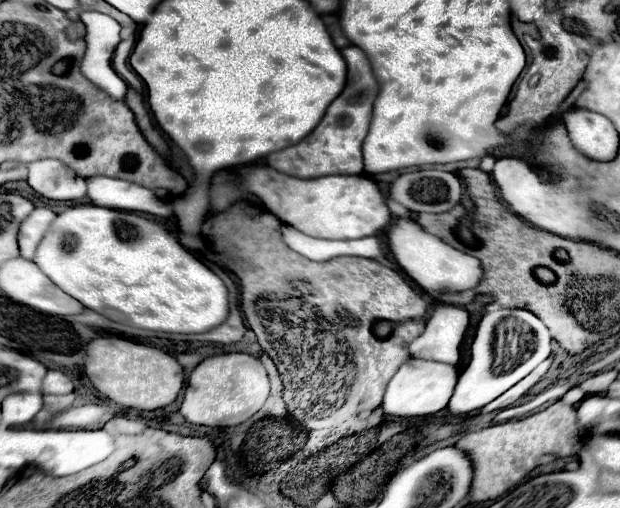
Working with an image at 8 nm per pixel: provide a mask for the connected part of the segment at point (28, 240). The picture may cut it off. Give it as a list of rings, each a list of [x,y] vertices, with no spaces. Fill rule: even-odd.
[[[36,207],[22,223],[18,243],[20,243],[20,255],[26,259],[32,259],[36,253],[38,243],[42,241],[44,233],[48,231],[50,223],[54,221],[56,213],[48,207]]]

